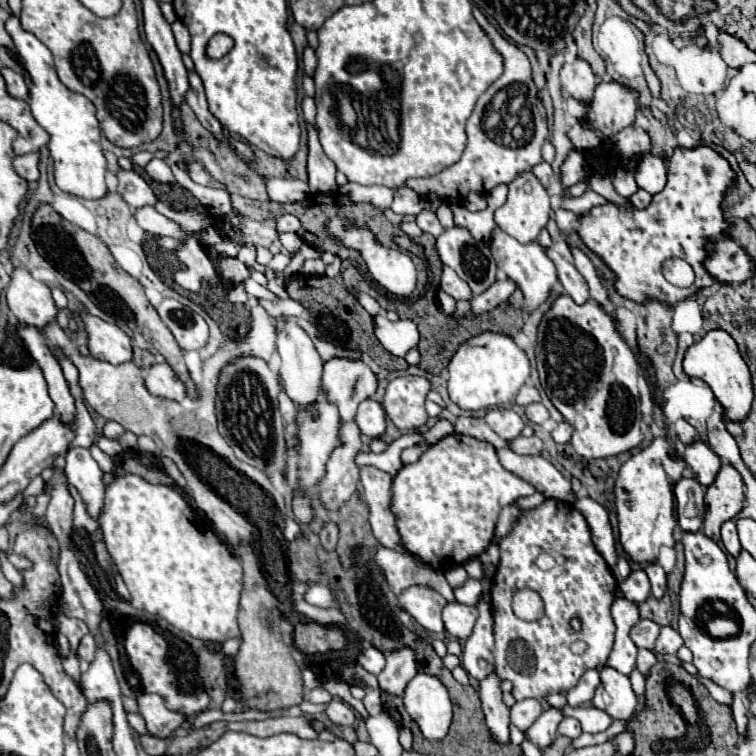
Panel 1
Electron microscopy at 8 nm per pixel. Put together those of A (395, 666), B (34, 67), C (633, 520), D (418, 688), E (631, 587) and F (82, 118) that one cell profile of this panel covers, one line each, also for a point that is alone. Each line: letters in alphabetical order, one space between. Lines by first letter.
A
B F
C
D
E

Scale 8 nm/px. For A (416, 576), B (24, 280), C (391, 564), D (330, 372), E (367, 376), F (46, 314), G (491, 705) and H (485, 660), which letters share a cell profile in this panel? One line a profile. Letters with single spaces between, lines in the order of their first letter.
A C
B F
D E
G
H

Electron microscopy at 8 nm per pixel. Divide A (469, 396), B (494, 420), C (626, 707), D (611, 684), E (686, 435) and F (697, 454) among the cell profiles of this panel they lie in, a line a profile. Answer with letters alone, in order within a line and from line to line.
A
B
C D
E
F

